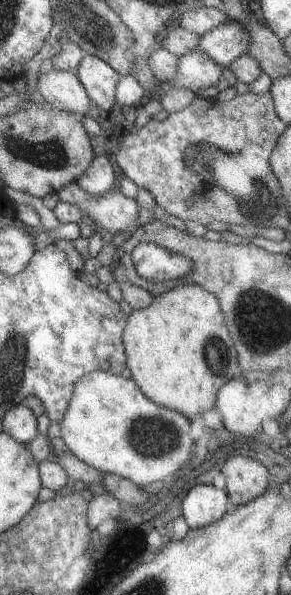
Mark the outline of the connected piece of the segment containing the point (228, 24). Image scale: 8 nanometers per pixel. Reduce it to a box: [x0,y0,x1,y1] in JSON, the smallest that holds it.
[196,18,249,67]

